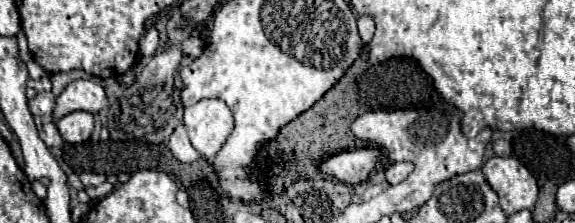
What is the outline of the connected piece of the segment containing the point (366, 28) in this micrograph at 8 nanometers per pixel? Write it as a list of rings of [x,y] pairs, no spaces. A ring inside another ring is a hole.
[[[360,17],[360,19],[358,19],[358,33],[360,33],[364,45],[368,45],[368,43],[372,41],[374,25],[372,25],[372,19],[370,19],[370,17]]]

